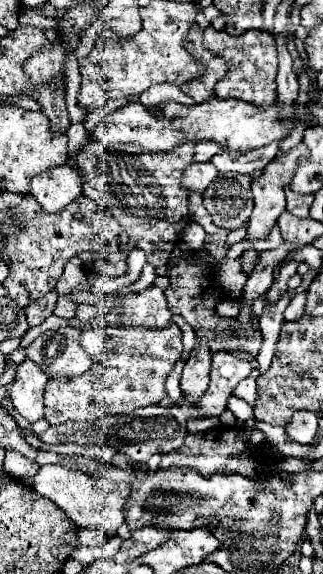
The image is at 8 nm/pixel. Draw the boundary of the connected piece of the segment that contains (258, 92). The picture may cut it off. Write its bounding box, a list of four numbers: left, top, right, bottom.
[202,28,278,108]

